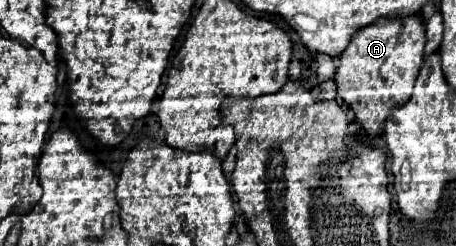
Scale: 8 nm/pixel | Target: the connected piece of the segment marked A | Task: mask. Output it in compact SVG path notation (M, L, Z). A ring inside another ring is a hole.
M419 17L379 19L377 23L357 31L351 39L349 47L337 61L337 101L345 103L355 113L355 121L367 137L379 135L389 119L389 111L411 99L413 83L419 75L423 57L425 25Z

